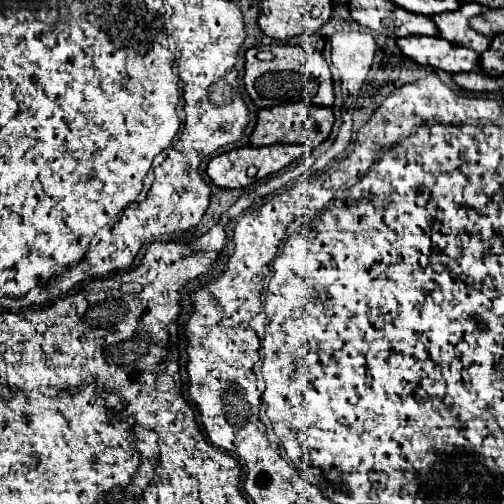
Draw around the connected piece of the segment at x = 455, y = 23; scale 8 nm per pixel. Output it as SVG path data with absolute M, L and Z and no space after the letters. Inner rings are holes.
M462 3L462 9L458 9L458 13L440 13L438 17L432 17L440 29L440 35L446 41L452 41L456 45L474 49L478 53L484 53L490 47L490 39L476 33L470 27L470 17L480 15L484 11L482 5L478 3Z

